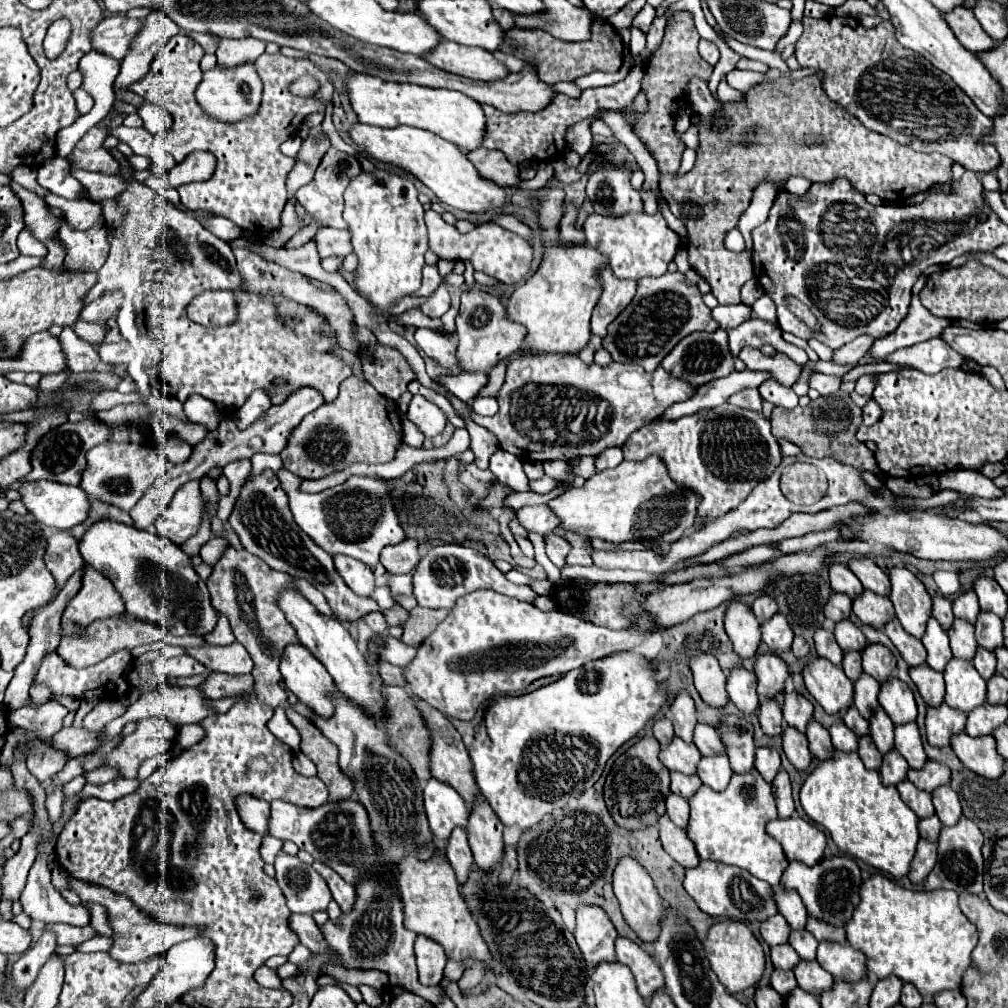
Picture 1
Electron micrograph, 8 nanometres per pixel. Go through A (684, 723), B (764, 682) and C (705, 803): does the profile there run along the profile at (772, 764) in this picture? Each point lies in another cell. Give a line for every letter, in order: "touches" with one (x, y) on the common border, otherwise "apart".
A: apart
B: apart
C: touches (761, 776)

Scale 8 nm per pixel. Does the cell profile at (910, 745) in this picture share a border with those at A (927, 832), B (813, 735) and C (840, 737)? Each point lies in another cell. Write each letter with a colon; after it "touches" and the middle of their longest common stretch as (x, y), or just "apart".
A: apart
B: apart
C: apart

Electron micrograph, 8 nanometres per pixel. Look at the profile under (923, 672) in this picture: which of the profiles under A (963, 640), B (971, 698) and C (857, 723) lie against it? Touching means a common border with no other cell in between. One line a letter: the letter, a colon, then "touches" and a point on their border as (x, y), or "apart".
A: apart
B: touches (944, 687)
C: apart

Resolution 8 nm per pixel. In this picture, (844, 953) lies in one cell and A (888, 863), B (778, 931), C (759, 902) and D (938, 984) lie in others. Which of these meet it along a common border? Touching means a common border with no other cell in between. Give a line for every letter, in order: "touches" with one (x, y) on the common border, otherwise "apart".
A: apart
B: apart
C: apart
D: touches (863, 953)

